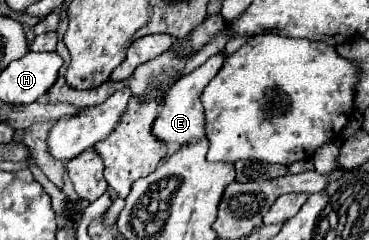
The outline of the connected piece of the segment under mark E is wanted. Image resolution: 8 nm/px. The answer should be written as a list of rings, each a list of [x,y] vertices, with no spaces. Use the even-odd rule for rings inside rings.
[[[215,54],[203,66],[199,66],[191,74],[183,76],[169,88],[169,92],[163,98],[163,110],[159,112],[159,116],[155,118],[155,124],[151,128],[151,132],[157,140],[161,140],[165,144],[175,144],[177,148],[203,140],[203,106],[199,104],[199,96],[201,96],[203,88],[209,84],[209,80],[219,72],[223,62],[225,62],[225,56]]]

